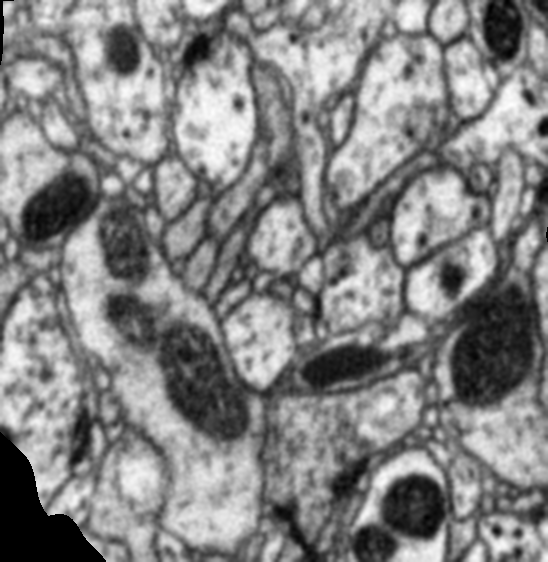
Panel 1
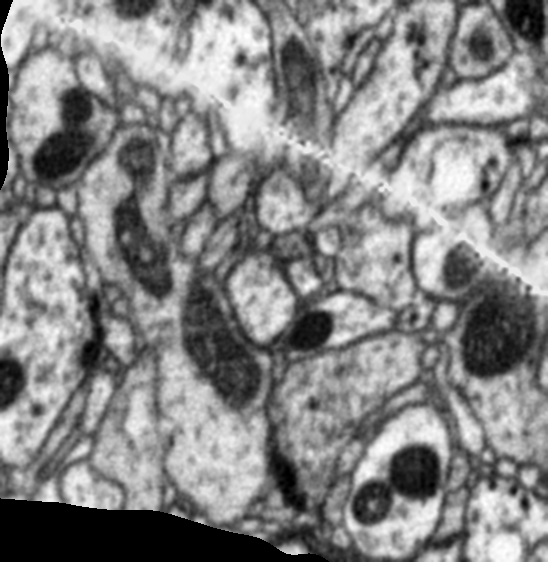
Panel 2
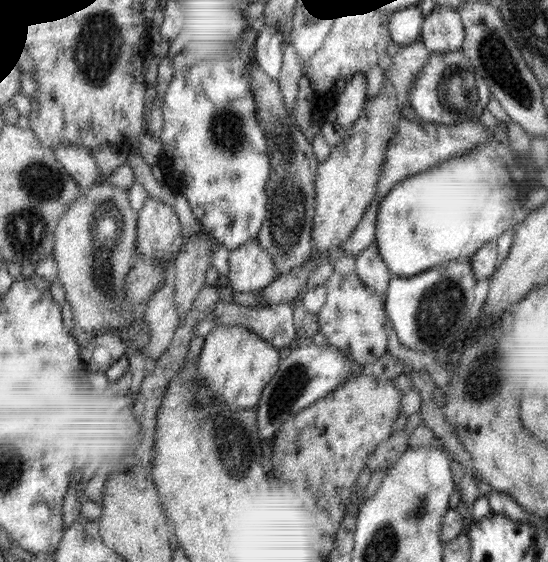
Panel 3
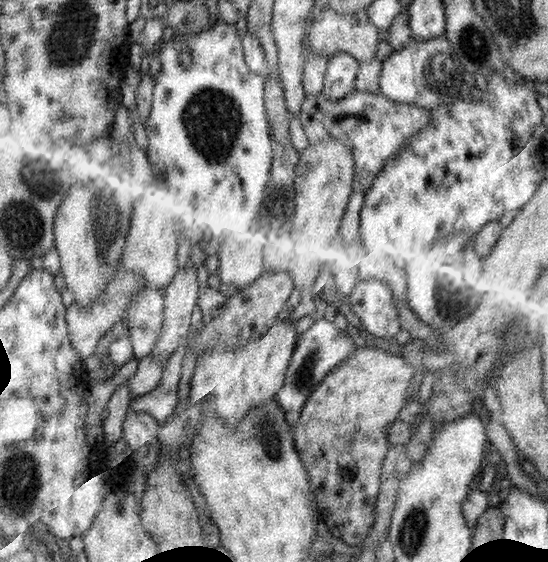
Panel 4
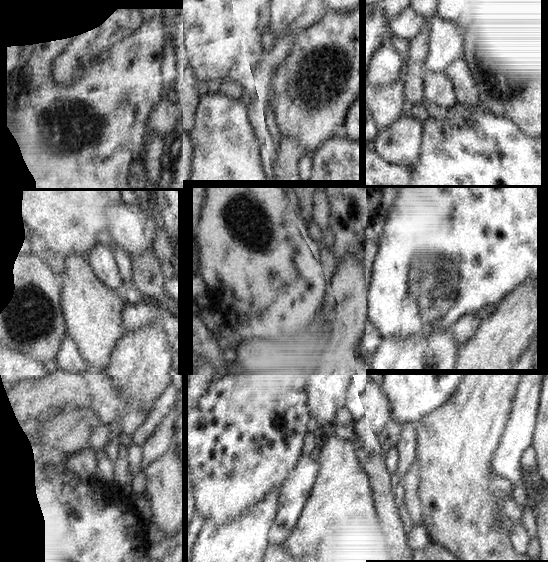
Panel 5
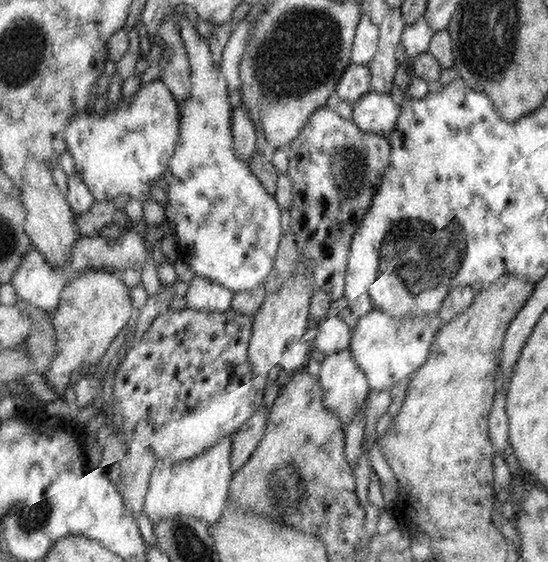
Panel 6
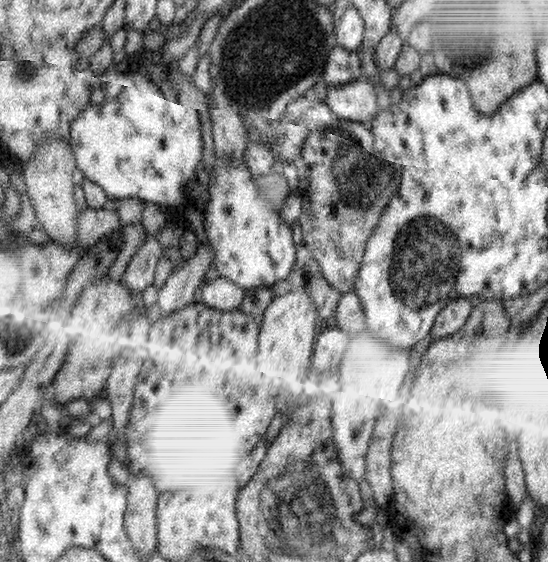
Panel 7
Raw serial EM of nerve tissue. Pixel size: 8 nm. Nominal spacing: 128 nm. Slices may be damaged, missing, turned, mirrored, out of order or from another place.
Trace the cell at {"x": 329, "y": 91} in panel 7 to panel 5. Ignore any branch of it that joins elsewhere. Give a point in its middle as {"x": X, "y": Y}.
{"x": 401, "y": 143}

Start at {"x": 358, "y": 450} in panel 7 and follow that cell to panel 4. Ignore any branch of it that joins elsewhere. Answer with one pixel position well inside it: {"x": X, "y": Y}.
{"x": 373, "y": 301}

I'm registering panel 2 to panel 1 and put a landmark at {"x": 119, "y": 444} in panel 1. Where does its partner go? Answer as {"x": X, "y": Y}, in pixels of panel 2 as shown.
{"x": 124, "y": 380}

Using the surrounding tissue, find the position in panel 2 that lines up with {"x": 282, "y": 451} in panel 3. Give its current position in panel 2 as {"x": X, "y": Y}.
{"x": 286, "y": 400}

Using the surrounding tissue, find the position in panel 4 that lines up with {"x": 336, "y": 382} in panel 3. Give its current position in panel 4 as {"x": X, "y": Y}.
{"x": 364, "y": 352}

